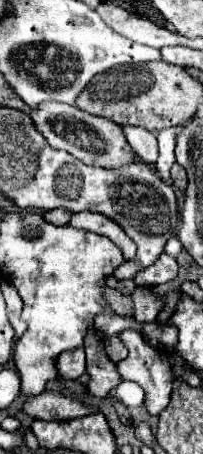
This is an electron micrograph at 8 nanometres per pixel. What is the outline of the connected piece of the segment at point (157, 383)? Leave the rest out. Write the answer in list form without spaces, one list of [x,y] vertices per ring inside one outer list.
[[[126,330],[126,332],[120,332],[118,336],[122,338],[122,342],[128,348],[128,356],[122,362],[116,364],[120,380],[130,380],[130,382],[136,382],[138,386],[142,386],[144,392],[146,392],[144,406],[150,412],[150,416],[158,418],[158,414],[162,414],[162,410],[166,410],[166,406],[170,402],[170,392],[172,392],[172,378],[170,378],[172,374],[170,374],[170,368],[172,368],[172,364],[170,364],[168,356],[164,356],[158,350],[152,350],[152,346],[148,346],[138,332]]]

